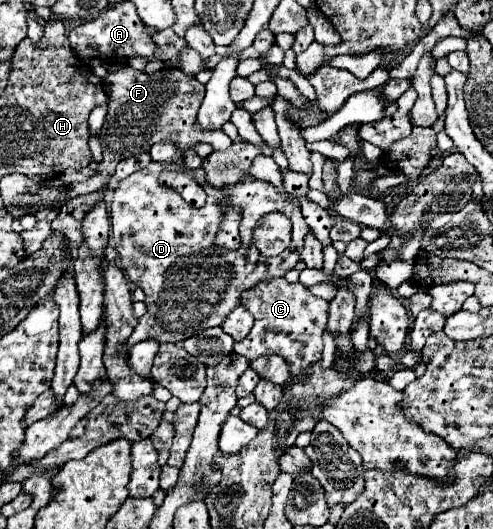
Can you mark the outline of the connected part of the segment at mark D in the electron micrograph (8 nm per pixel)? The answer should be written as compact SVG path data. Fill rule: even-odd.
M149 163L145 169L139 169L127 179L119 181L113 191L109 241L117 249L127 277L145 291L147 305L147 313L139 319L131 337L119 345L125 351L147 339L155 339L157 343L181 343L193 333L221 325L227 313L241 305L239 297L245 291L253 289L259 281L283 277L299 263L303 237L309 233L301 209L279 195L267 181L247 177L233 185L233 193L229 195L227 191L211 187L205 181L203 169L189 171L207 193L207 203L201 209L195 209L185 203L173 187L159 183L163 169L165 165L161 163ZM221 201L229 207L237 205L241 209L241 247L237 251L219 249L213 243L219 223L225 219ZM273 211L279 211L291 219L291 247L277 257L263 257L253 245L251 235L257 221Z

